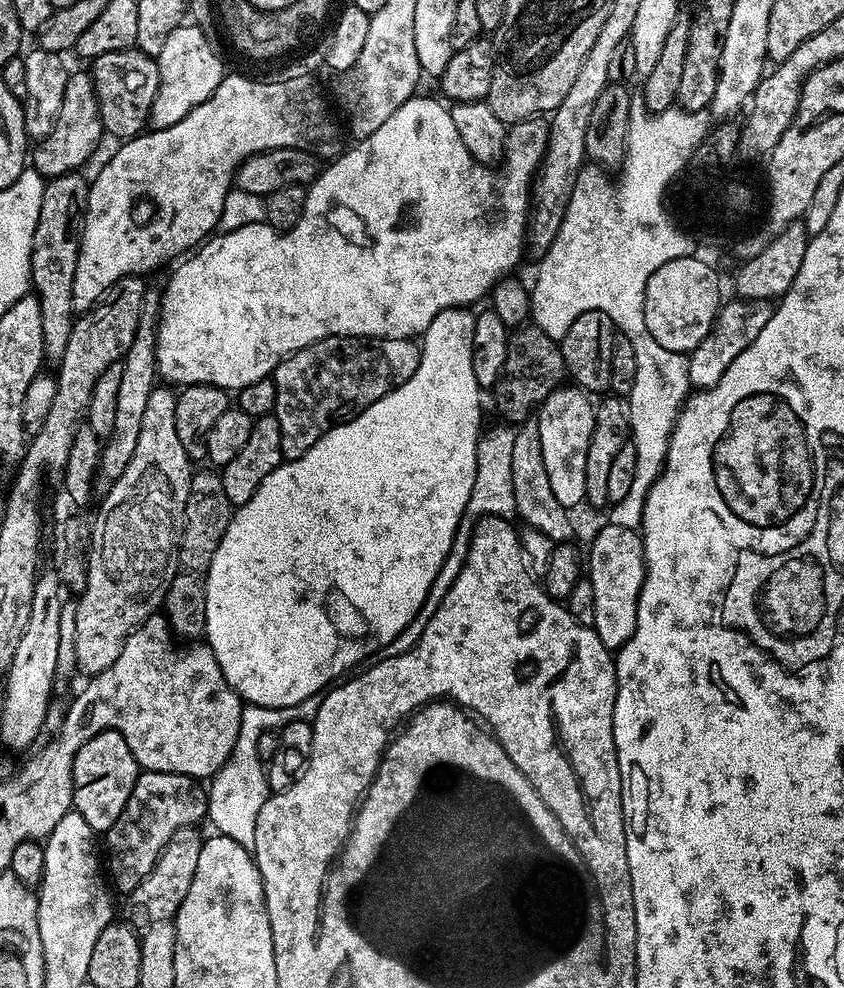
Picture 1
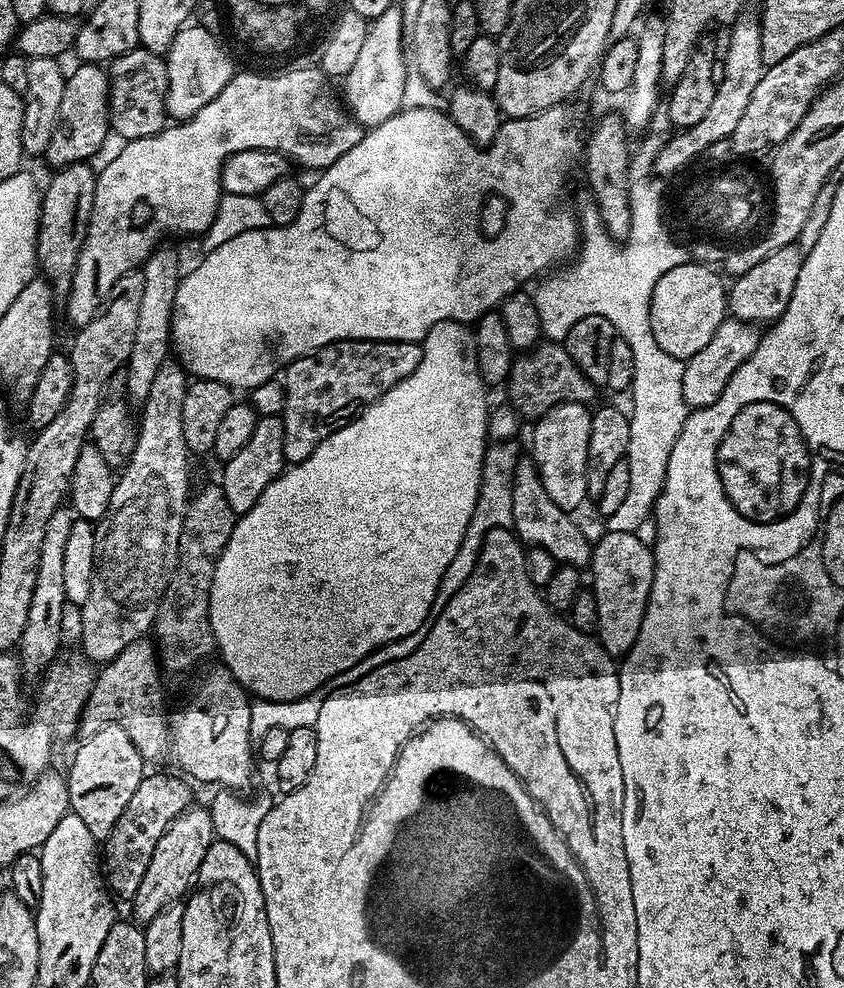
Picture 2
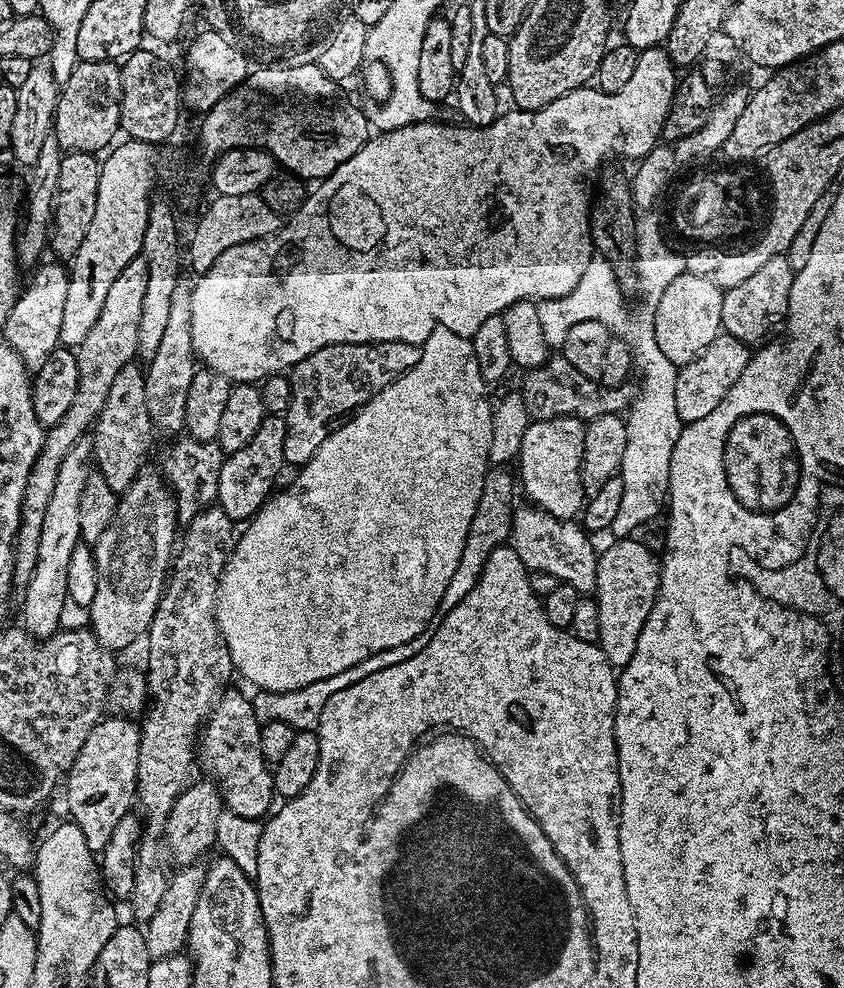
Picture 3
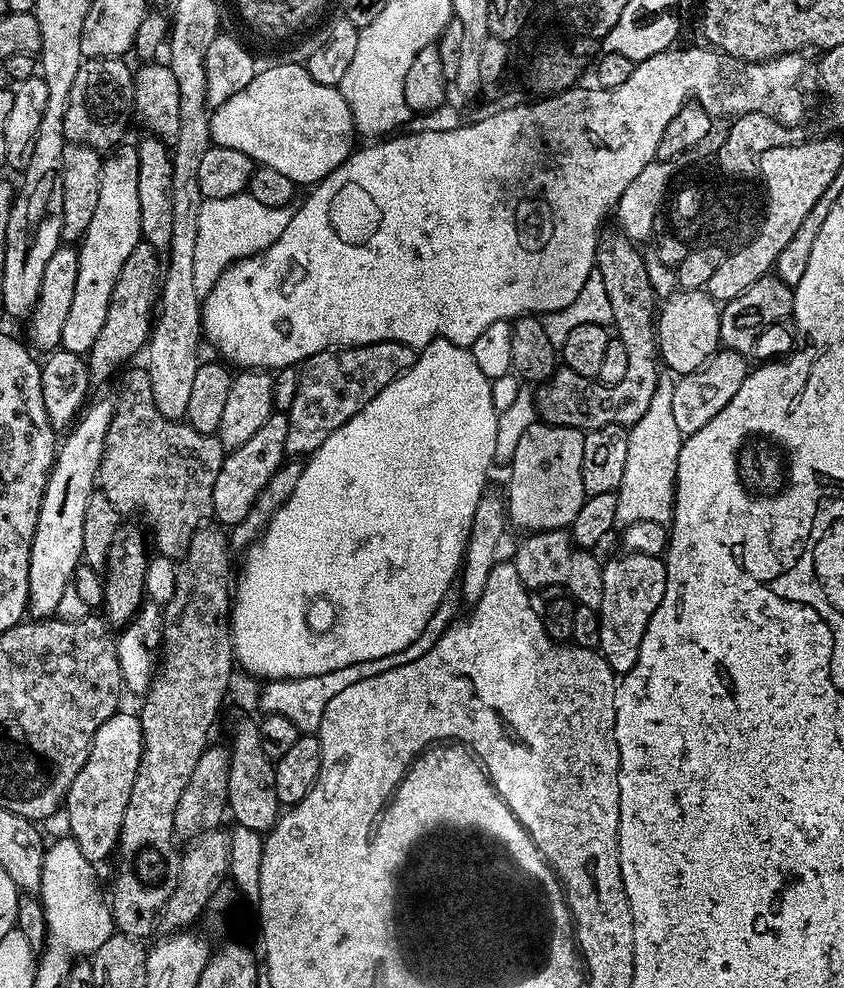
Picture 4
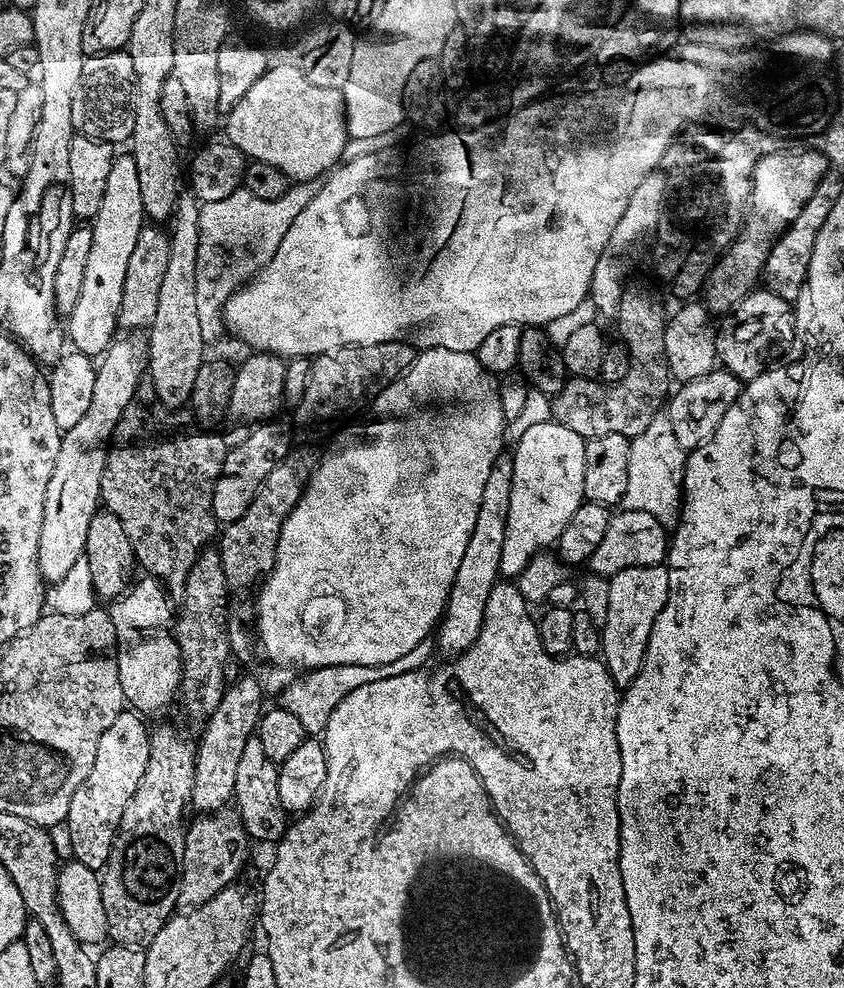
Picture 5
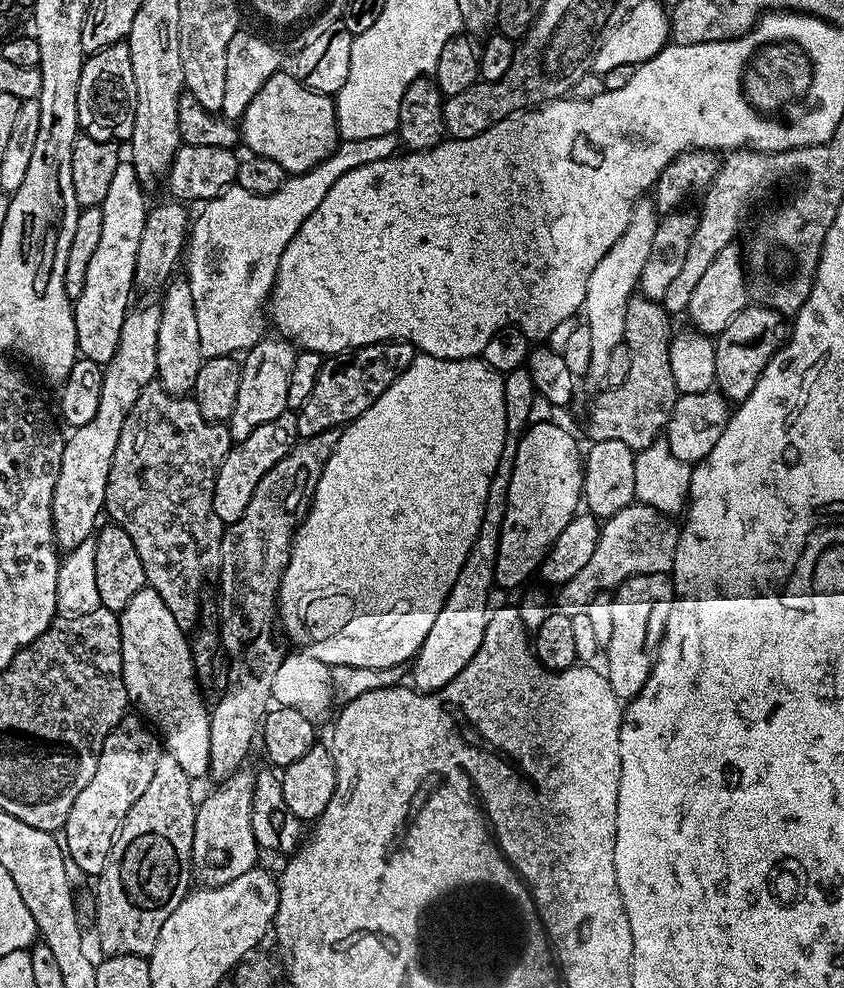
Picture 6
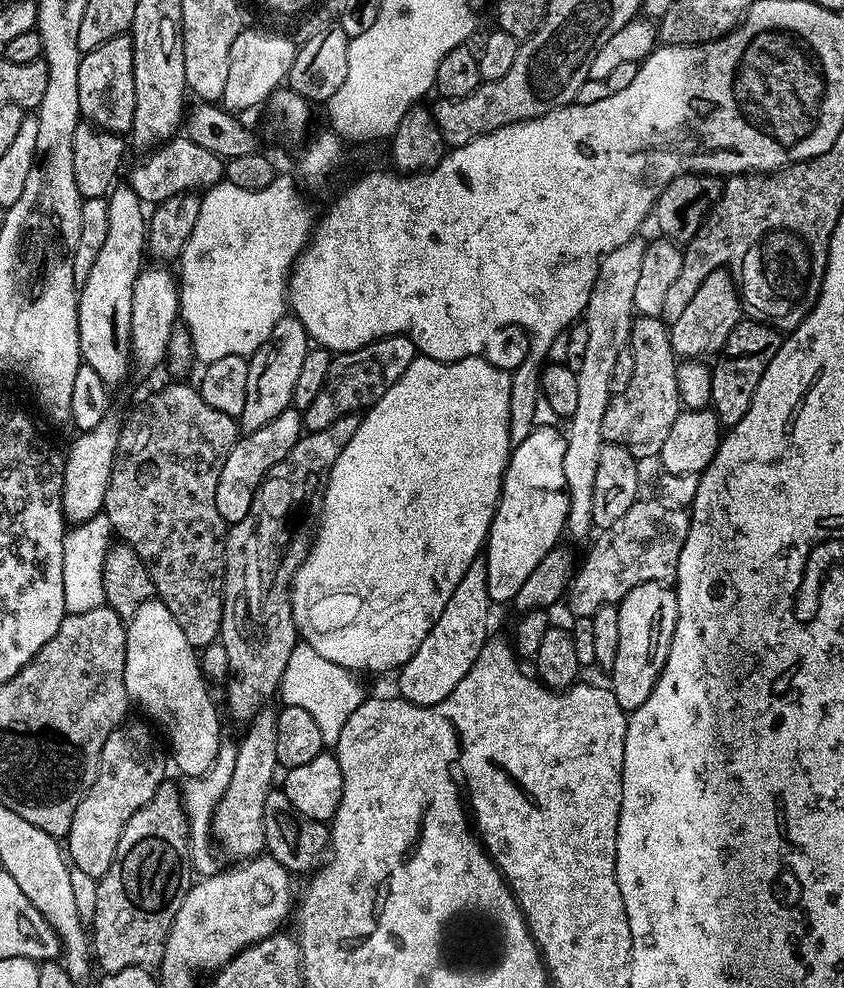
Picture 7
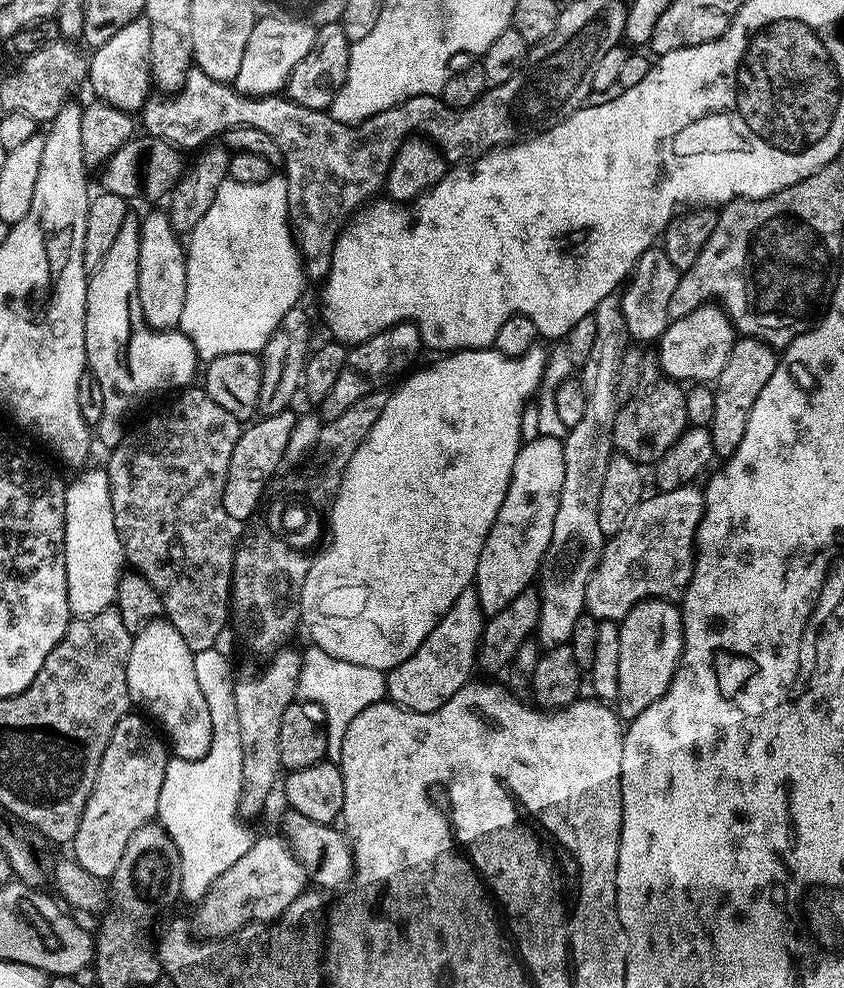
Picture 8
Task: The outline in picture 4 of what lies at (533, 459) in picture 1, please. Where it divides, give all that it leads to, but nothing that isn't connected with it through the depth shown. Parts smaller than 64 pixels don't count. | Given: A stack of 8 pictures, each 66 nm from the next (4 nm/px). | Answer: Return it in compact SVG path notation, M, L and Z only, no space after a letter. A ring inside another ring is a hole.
M555 528L549 532L534 532L523 537L525 540L517 546L512 563L518 570L518 576L522 580L525 588L532 592L541 592L548 586L560 585L567 589L569 595L579 604L590 606L591 609L598 610L602 604L603 585L601 561L594 556L595 553L587 549L581 549L572 541L571 535L567 531Z

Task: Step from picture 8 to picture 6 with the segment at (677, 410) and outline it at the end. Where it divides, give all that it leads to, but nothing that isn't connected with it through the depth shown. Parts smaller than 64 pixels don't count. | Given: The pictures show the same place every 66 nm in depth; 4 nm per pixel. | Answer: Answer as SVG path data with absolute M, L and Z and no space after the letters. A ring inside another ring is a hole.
M641 294L630 298L630 306L626 306L626 330L624 343L630 350L630 374L626 374L626 382L617 388L605 387L592 400L592 409L588 412L588 432L593 441L613 440L626 442L633 452L641 452L650 446L667 429L668 419L674 410L674 402L678 395L674 374L670 370L670 346L674 335L673 317L658 300L652 300Z

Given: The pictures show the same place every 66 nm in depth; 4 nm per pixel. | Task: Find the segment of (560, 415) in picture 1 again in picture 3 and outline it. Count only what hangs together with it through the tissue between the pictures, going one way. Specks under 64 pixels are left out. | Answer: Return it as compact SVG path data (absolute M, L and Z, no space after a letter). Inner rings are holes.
M559 416L549 420L532 420L522 438L518 465L518 484L535 507L546 510L563 520L581 515L586 503L582 486L582 446L585 421L573 416Z

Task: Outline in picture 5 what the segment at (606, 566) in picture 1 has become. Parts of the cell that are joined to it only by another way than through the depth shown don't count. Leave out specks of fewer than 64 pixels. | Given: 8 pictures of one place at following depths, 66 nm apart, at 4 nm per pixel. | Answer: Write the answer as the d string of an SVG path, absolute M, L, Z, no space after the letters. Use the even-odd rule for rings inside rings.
M664 564L654 566L630 566L626 570L618 570L609 579L610 600L606 609L606 620L600 629L600 651L604 665L617 686L626 686L634 682L638 670L644 661L646 646L650 638L650 630L654 630L654 622L658 614L662 614L662 606L666 606L668 597L668 569Z

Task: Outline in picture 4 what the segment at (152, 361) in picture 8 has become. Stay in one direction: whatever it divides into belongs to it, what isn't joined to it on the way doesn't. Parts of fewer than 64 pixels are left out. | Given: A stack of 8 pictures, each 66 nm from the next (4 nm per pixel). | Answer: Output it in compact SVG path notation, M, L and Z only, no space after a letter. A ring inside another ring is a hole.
M117 147L105 159L98 206L94 209L94 218L90 218L84 239L78 244L78 283L60 339L60 348L66 352L86 354L94 346L106 323L114 282L118 282L118 274L122 274L122 266L126 258L130 258L130 250L134 250L134 246L142 240L138 212L138 154L135 147L124 147Z

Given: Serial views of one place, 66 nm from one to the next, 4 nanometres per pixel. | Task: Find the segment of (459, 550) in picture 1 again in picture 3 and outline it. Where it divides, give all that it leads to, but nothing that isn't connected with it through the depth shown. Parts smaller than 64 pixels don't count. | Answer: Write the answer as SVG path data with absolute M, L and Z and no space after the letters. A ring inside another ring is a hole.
M504 466L489 467L484 475L482 482L482 498L478 498L478 510L470 522L470 530L466 538L466 546L462 546L462 558L458 558L458 570L454 570L454 575L450 578L450 586L446 586L446 594L442 594L440 603L440 612L449 612L478 582L482 570L486 566L486 558L495 548L501 547L512 535L512 513L514 503L512 504L512 495L518 492L518 484L508 473L509 469Z

